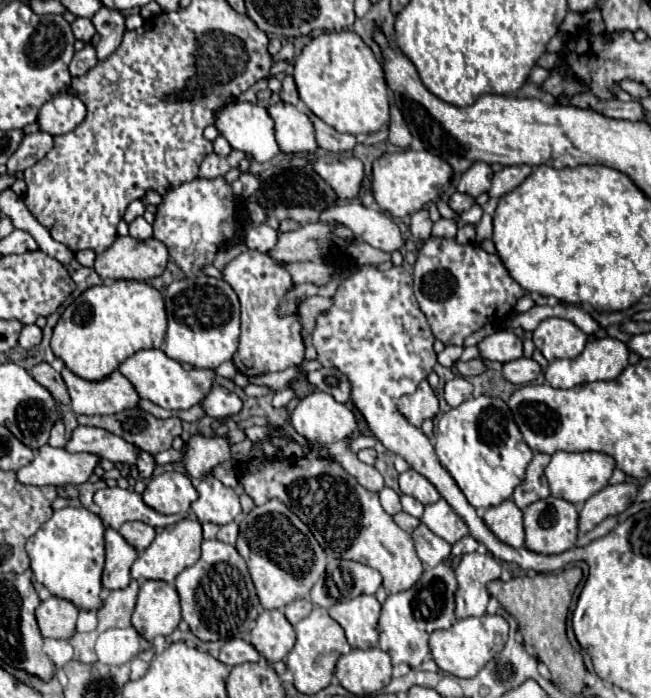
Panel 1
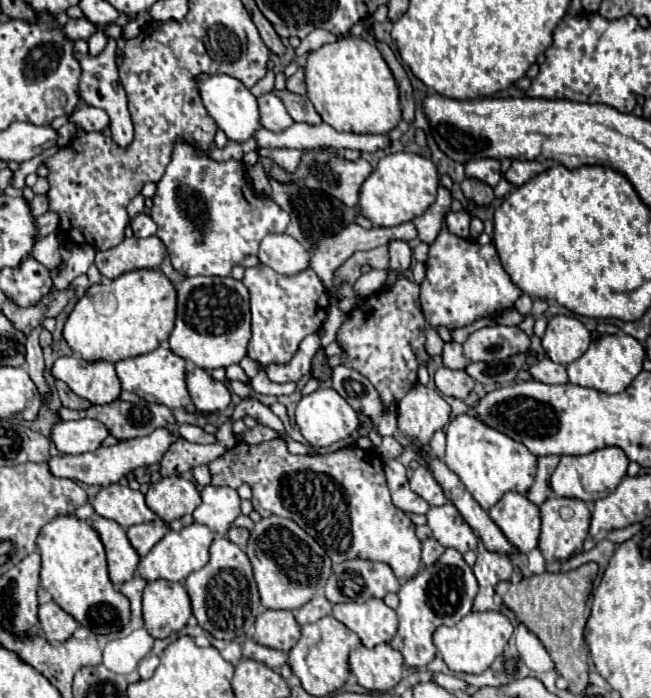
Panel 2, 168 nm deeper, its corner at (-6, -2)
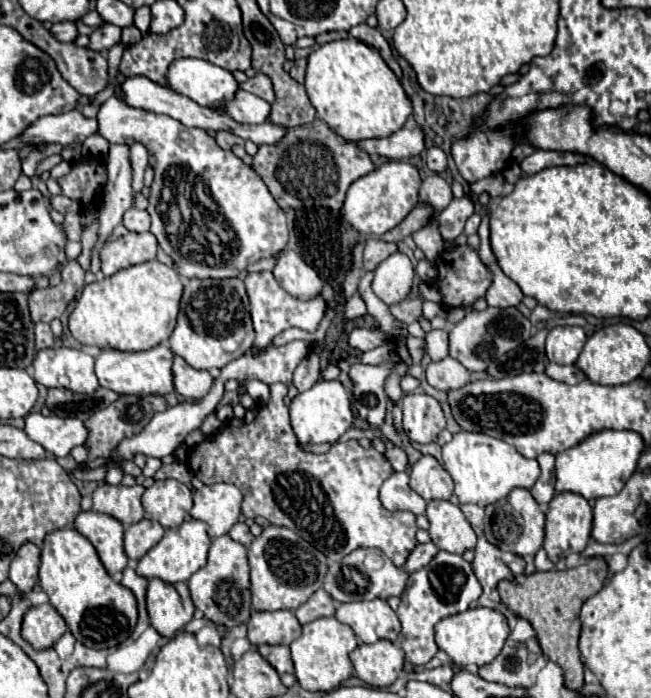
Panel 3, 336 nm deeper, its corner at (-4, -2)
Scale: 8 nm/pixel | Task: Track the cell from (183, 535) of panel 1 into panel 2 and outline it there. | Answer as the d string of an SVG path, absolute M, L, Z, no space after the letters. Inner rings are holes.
M192 523L184 527L182 531L168 531L152 549L146 557L142 557L138 565L138 575L144 581L156 581L156 579L166 579L166 581L184 581L192 571L204 567L208 563L208 547L214 539L214 533L202 525L202 523Z

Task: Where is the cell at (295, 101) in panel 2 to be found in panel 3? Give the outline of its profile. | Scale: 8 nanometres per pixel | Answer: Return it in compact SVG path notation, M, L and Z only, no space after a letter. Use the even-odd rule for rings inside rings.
M256 73L252 79L246 79L244 83L240 83L240 89L254 93L254 95L262 97L268 103L274 101L274 91L272 91L272 83L270 83L270 77L268 75Z

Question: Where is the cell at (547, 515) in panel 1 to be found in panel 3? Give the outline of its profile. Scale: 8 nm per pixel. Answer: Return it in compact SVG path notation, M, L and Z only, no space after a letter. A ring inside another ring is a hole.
M558 493L554 499L548 503L546 509L546 539L544 539L544 549L552 563L558 563L558 559L568 557L570 553L580 553L584 551L592 531L592 507L590 503L578 495L578 493Z

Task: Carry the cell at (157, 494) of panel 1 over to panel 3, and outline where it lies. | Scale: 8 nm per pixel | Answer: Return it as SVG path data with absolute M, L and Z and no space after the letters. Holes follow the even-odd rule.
M164 479L164 481L156 481L152 487L148 487L142 495L142 507L144 507L144 515L148 519L158 521L164 529L178 529L182 525L182 521L186 519L186 515L192 509L192 489L186 487L184 483L176 481L176 479Z

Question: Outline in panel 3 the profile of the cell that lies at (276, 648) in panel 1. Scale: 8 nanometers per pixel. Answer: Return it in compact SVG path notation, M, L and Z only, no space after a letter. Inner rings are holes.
M292 611L274 613L252 613L248 621L248 641L252 647L258 645L290 645L300 637L302 625Z

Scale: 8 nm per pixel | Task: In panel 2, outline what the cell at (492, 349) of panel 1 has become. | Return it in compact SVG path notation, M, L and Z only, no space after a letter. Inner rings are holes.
M492 325L472 333L464 343L464 353L468 361L494 361L518 355L528 347L530 339L520 327Z

